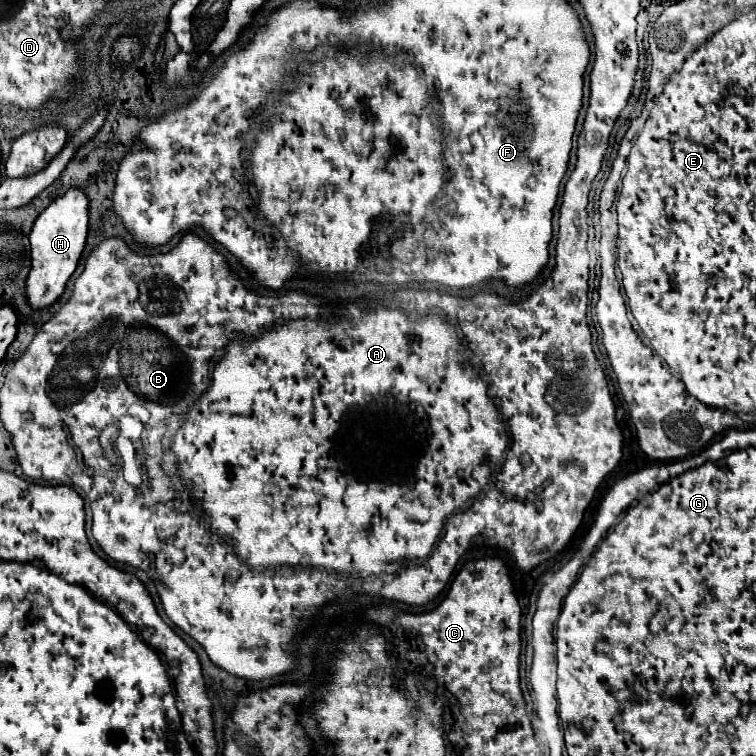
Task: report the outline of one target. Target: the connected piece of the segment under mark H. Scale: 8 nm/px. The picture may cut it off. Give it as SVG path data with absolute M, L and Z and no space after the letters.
M70 188L36 218L30 232L32 270L26 280L26 294L32 308L44 308L56 302L76 270L88 236L88 204L88 196L80 188Z

